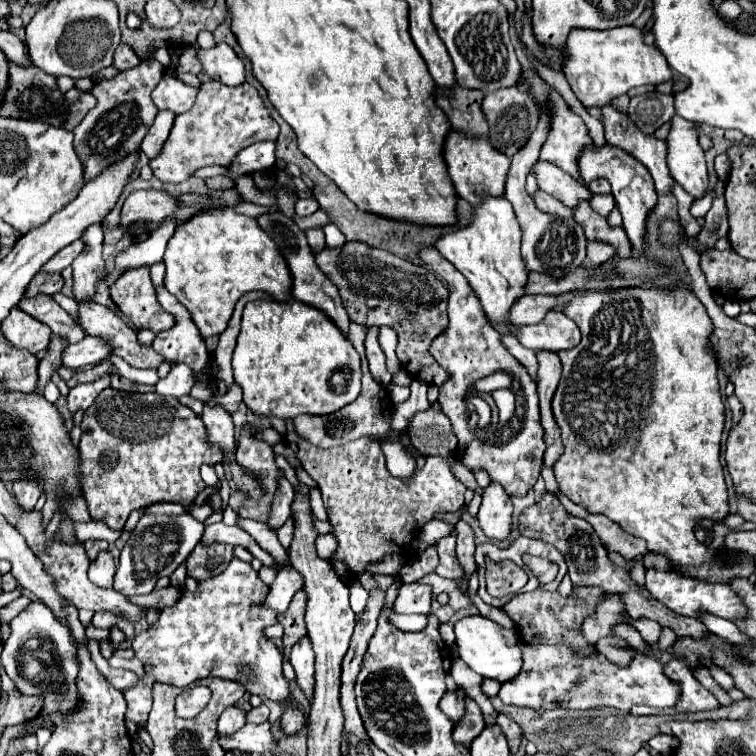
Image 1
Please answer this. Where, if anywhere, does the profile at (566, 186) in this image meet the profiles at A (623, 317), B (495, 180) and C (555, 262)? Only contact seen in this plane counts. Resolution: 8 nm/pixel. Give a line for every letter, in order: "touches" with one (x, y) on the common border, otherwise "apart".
A: apart
B: apart
C: touches (533, 165)

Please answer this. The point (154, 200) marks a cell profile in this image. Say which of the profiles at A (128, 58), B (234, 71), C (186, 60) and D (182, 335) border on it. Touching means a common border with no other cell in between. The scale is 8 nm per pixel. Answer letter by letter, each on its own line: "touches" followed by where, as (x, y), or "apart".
A: apart
B: apart
C: apart
D: apart

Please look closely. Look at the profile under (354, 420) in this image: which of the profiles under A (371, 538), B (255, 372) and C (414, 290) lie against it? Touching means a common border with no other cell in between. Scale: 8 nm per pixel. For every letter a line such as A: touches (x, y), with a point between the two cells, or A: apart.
A: touches (323, 447)
B: touches (356, 396)
C: touches (359, 323)

